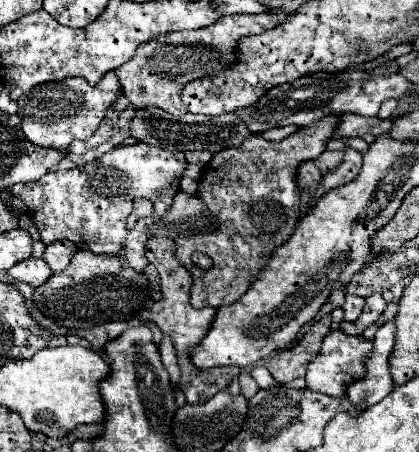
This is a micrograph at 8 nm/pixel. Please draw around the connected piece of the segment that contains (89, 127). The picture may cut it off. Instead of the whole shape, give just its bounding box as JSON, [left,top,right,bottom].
[17,72,123,150]

